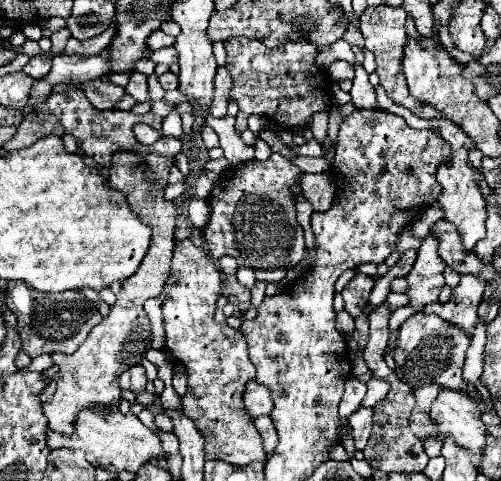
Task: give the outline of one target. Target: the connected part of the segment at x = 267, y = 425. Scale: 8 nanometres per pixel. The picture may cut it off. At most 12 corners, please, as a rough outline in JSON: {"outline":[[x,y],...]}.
{"outline":[[258,416],[256,428],[264,450],[270,456],[278,444],[278,434],[270,416]]}

